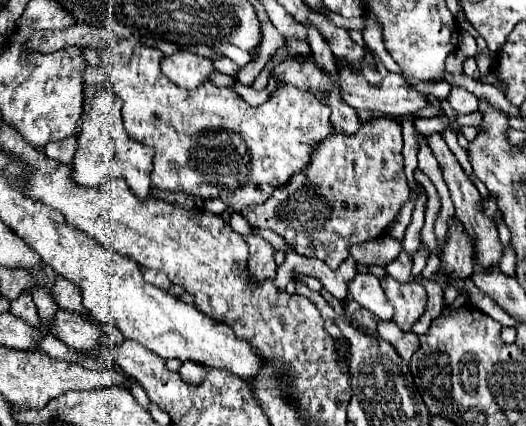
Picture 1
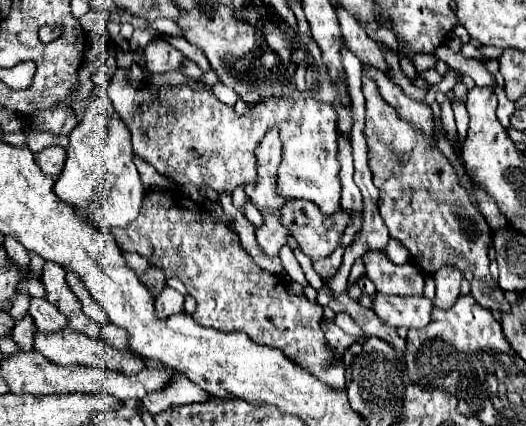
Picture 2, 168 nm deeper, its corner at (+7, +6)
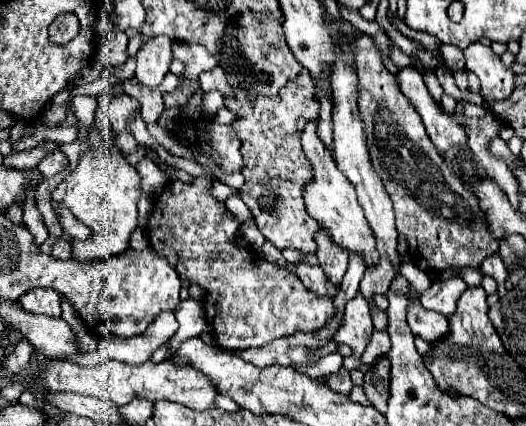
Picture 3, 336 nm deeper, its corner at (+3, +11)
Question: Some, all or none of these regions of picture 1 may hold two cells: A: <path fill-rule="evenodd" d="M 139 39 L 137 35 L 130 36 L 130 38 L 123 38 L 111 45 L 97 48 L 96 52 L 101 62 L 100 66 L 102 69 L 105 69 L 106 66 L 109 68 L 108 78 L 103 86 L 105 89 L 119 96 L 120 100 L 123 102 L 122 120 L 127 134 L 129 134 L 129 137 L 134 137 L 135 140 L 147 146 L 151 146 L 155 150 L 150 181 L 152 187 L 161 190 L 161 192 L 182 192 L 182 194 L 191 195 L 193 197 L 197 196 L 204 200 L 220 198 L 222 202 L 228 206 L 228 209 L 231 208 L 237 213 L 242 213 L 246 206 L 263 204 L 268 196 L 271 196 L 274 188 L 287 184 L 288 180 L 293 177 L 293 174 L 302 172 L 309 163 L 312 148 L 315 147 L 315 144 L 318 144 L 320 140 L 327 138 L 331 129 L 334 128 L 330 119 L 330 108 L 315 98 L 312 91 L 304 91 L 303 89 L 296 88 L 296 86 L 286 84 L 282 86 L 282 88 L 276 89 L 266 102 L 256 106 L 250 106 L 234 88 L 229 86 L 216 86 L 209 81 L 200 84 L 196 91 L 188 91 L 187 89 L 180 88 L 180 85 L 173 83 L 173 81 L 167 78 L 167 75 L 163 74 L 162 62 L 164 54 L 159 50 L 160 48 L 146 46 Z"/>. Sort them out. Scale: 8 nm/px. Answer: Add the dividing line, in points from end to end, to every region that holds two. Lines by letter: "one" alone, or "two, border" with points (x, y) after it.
A: one

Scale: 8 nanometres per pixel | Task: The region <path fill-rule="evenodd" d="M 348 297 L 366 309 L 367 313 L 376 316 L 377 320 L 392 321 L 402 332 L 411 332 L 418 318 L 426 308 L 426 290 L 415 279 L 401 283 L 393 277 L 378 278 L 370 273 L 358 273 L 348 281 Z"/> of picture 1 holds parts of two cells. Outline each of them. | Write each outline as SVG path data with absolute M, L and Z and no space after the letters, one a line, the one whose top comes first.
M358 273L348 281L348 297L376 316L377 320L392 321L394 309L388 302L381 279L370 273Z
M393 277L381 279L382 288L387 295L388 302L394 309L392 322L402 332L411 332L418 318L426 308L426 290L415 279L401 283Z

